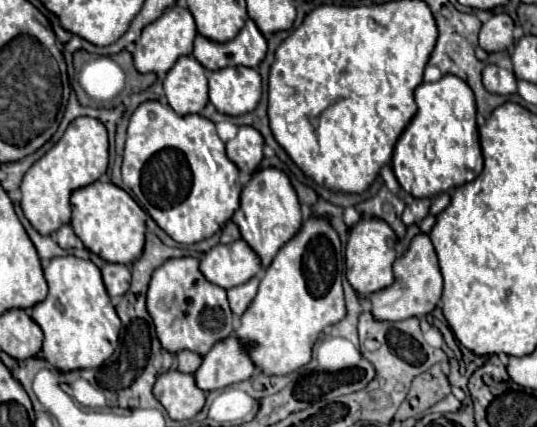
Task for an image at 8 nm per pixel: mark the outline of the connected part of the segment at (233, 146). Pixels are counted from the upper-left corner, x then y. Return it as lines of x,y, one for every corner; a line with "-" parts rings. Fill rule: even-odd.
241,126
239,134
227,142
229,160
245,174
253,174
263,160
263,136
253,126

